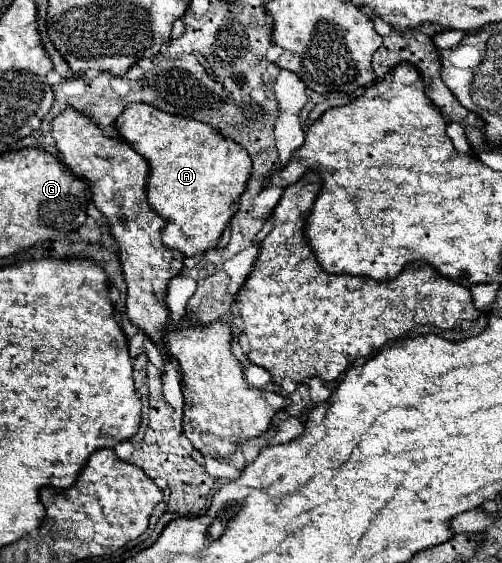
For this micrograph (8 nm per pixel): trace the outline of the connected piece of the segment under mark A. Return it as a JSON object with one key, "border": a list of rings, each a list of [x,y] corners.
{"border":[[[128,104],[116,120],[116,130],[150,164],[148,202],[166,220],[166,226],[162,230],[164,246],[180,250],[184,256],[194,256],[196,252],[216,248],[224,228],[230,224],[230,218],[240,208],[240,196],[252,174],[252,160],[248,152],[234,140],[224,138],[216,128],[208,124],[190,120],[186,116],[172,116],[166,112],[162,114],[162,110],[150,104]]]}

